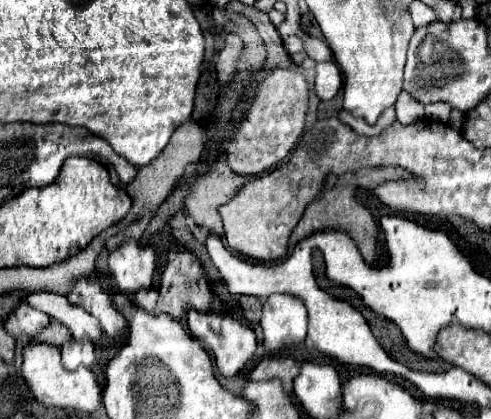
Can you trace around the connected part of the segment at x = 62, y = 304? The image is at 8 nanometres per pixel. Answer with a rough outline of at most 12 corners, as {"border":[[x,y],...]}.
{"border":[[61,294],[27,296],[33,308],[65,324],[75,340],[101,338],[101,324]]}

